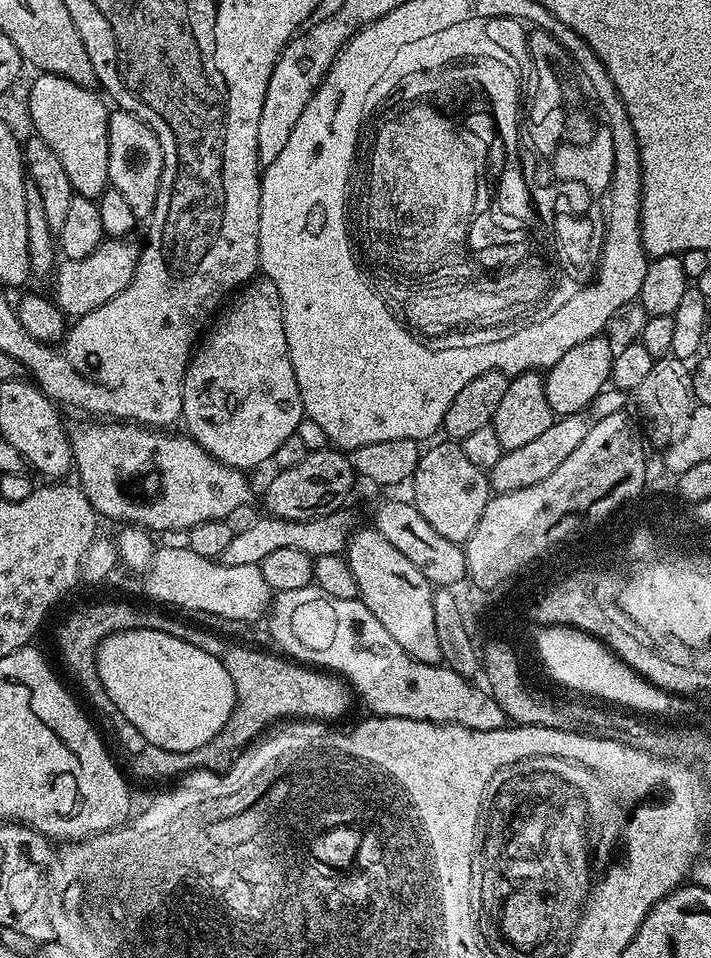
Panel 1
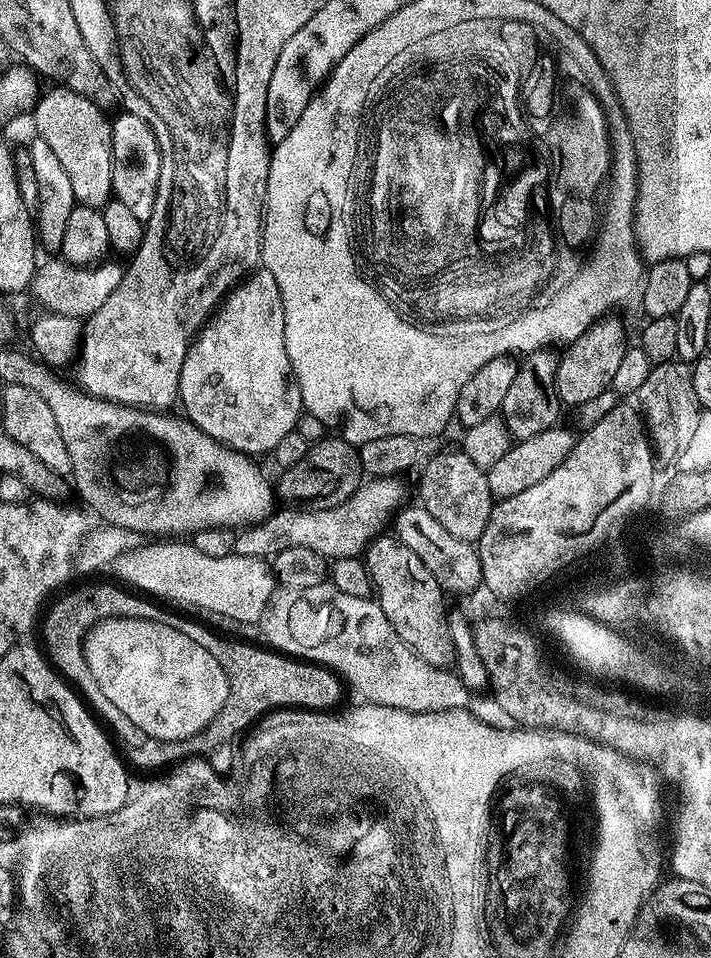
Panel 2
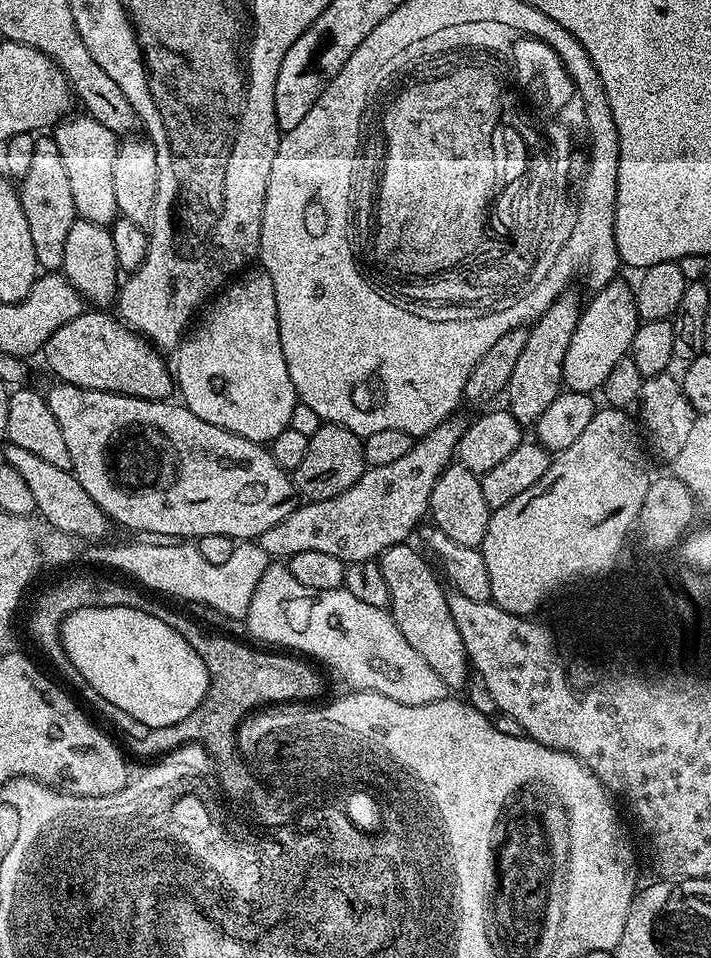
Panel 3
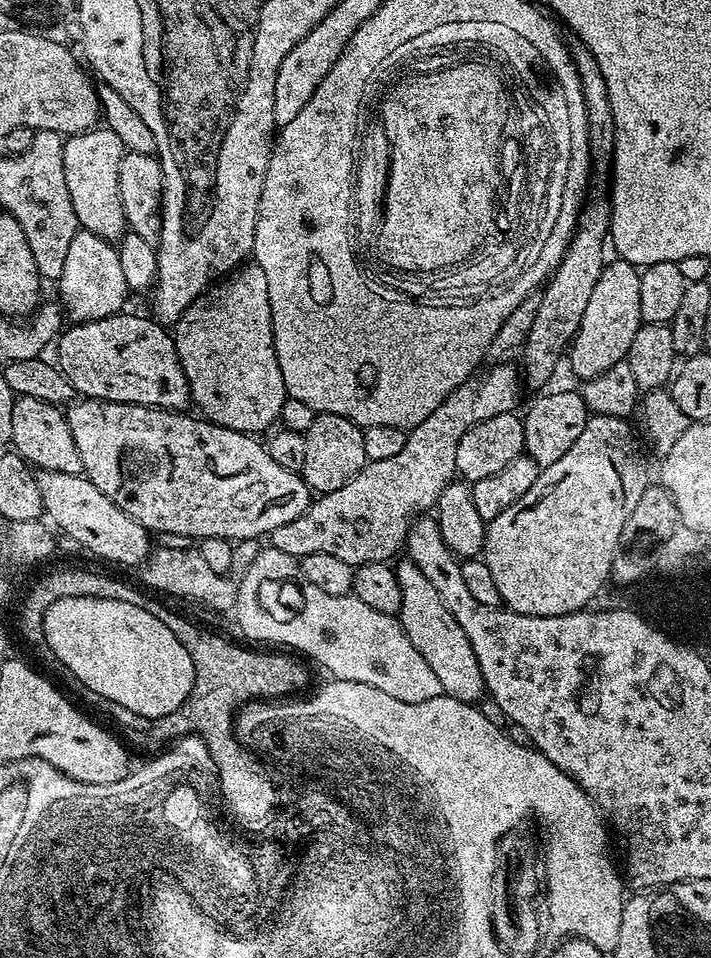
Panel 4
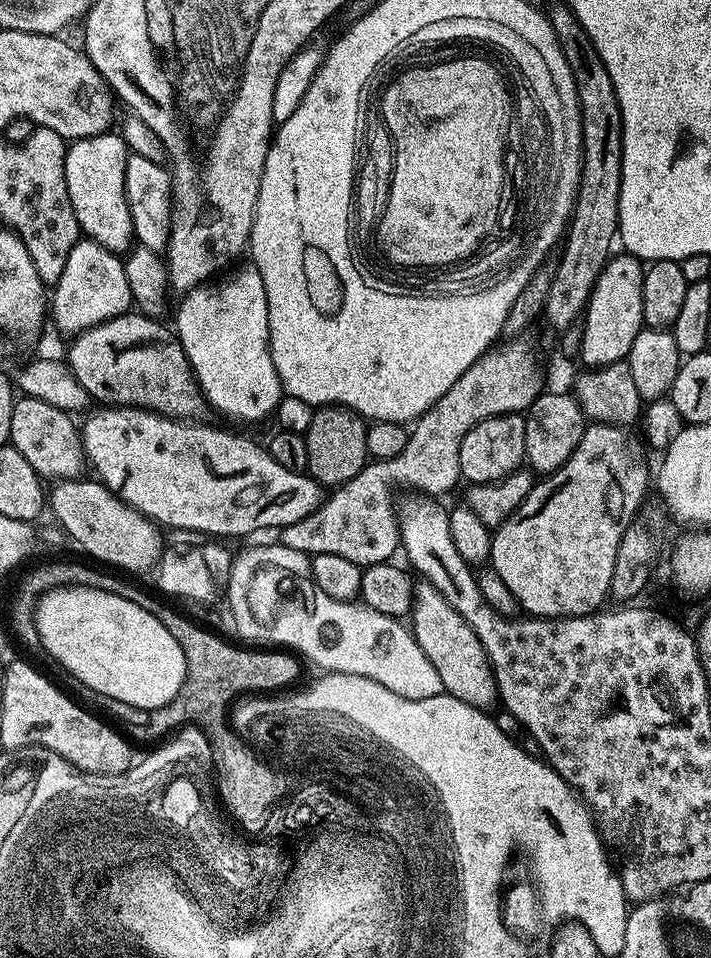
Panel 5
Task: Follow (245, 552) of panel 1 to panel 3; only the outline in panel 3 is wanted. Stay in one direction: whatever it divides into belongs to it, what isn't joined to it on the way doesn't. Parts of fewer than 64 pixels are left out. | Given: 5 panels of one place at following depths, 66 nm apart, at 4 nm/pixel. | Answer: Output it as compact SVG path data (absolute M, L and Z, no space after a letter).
M456 418L443 420L438 426L427 429L424 435L413 443L403 458L397 458L386 466L371 466L346 490L341 496L329 500L313 500L293 507L282 522L274 522L270 530L258 537L262 550L270 558L289 558L306 550L318 550L319 553L330 554L331 557L343 560L345 565L363 560L376 560L387 548L395 544L403 544L409 539L408 535L416 528L420 519L429 515L428 503L434 490L434 482L448 469L456 456L456 447L460 441L462 424Z

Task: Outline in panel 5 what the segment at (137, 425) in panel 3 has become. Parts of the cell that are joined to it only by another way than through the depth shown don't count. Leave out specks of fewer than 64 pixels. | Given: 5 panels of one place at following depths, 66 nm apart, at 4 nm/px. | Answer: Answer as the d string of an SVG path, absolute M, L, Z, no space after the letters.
M108 406L97 414L93 420L88 420L82 424L82 435L84 437L84 454L89 465L96 467L95 475L99 483L105 484L111 492L119 495L121 500L125 500L132 508L143 513L149 520L157 525L165 526L169 529L185 528L190 531L202 531L208 538L224 538L220 536L248 536L251 532L260 532L263 528L273 528L279 530L306 518L309 514L319 508L325 499L325 489L317 480L303 472L291 472L284 467L278 466L274 458L268 453L267 447L263 443L255 444L246 436L238 436L234 432L226 432L222 428L207 428L204 424L192 424L196 422L181 422L169 416L159 416L156 412L148 412L144 408L129 408L127 406Z

